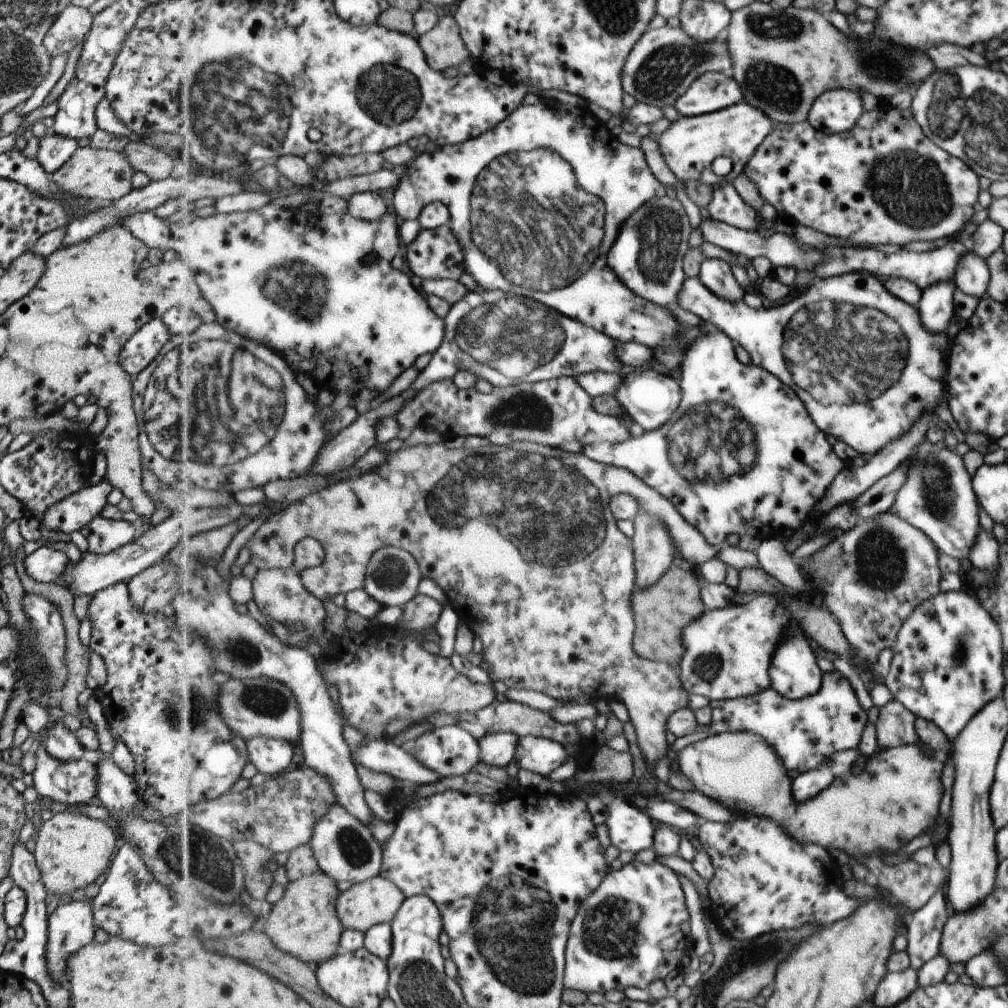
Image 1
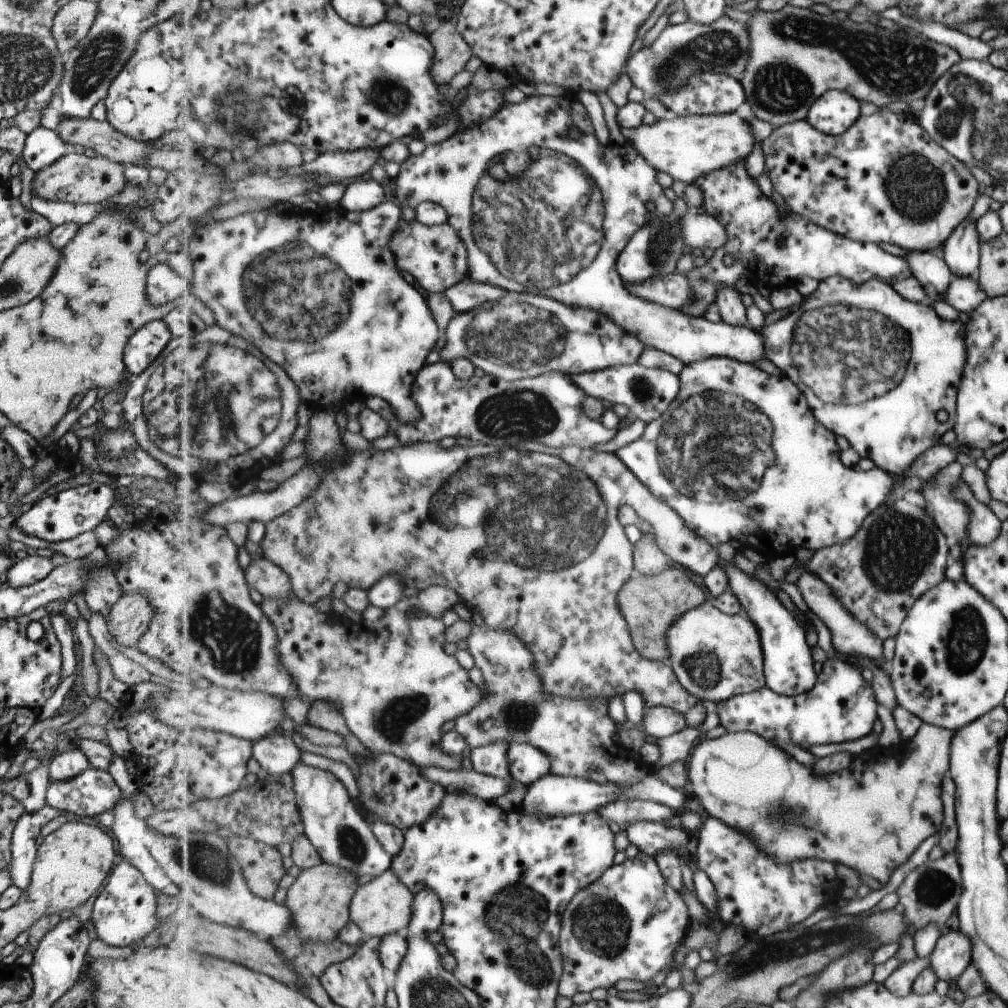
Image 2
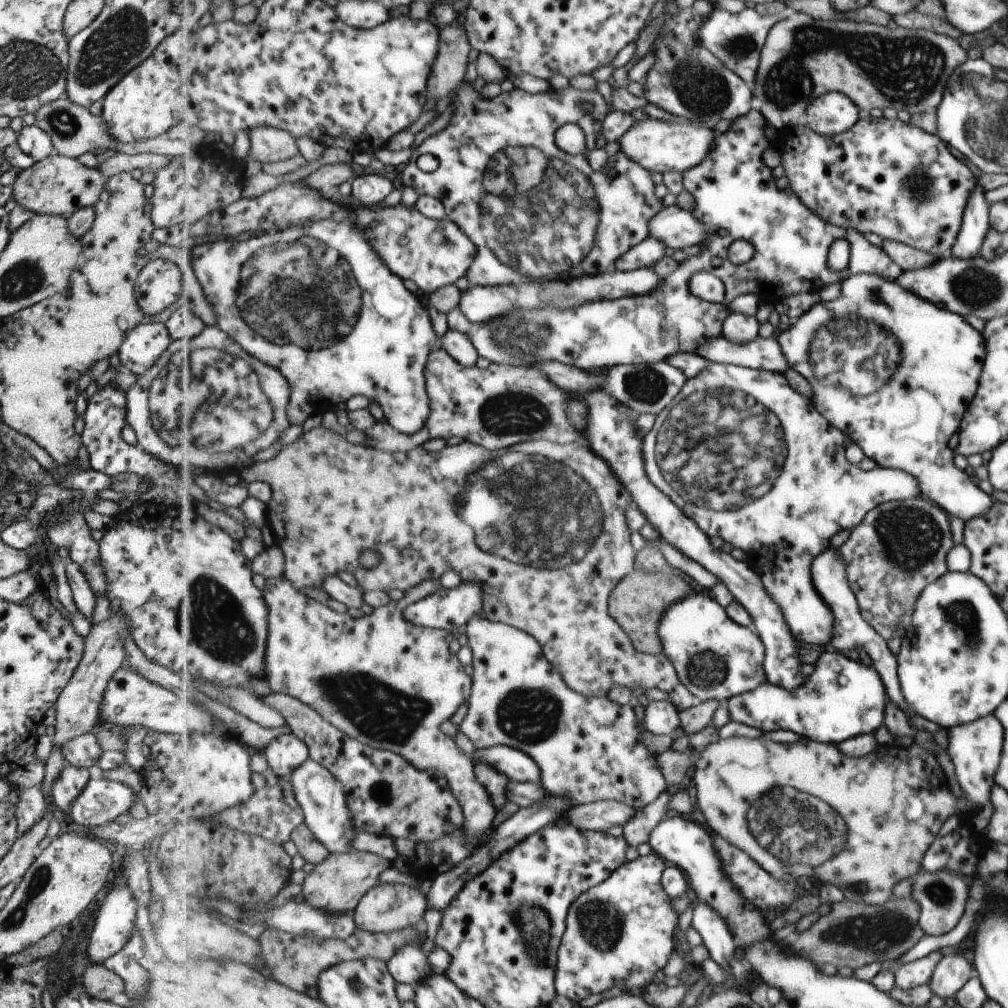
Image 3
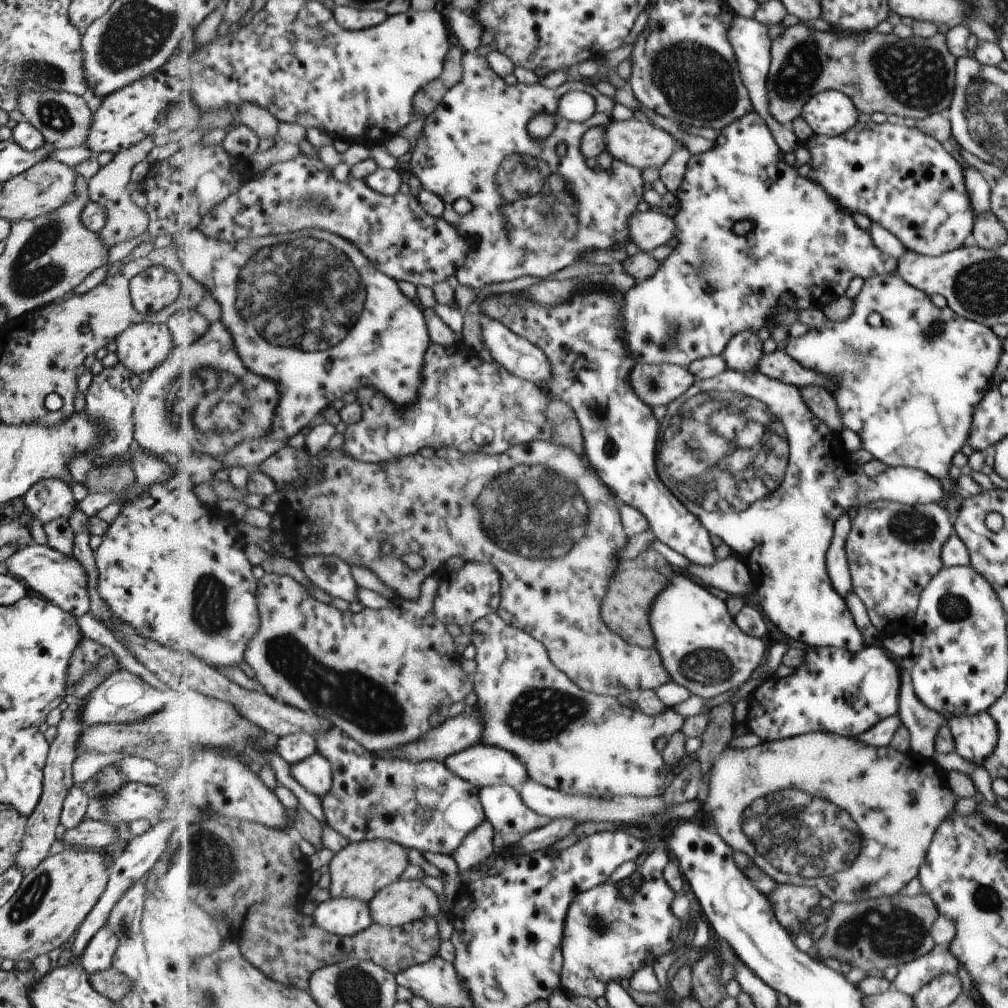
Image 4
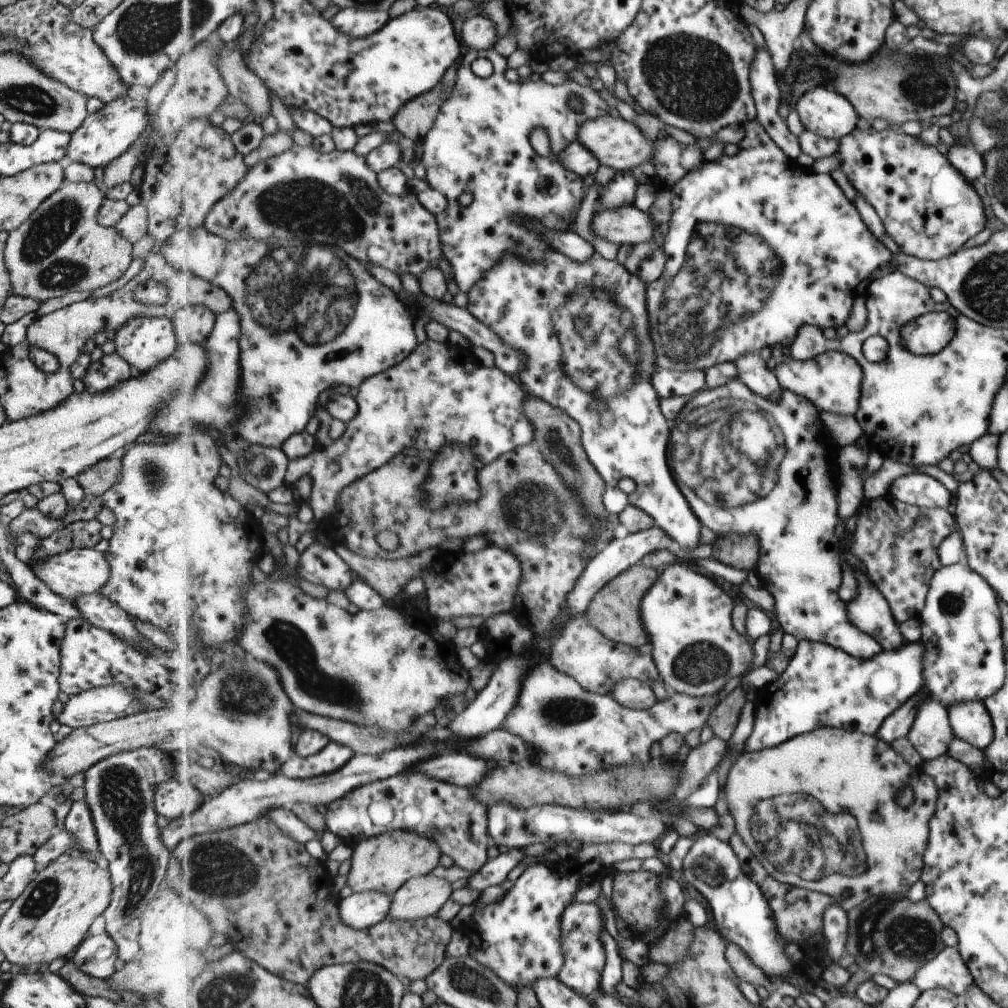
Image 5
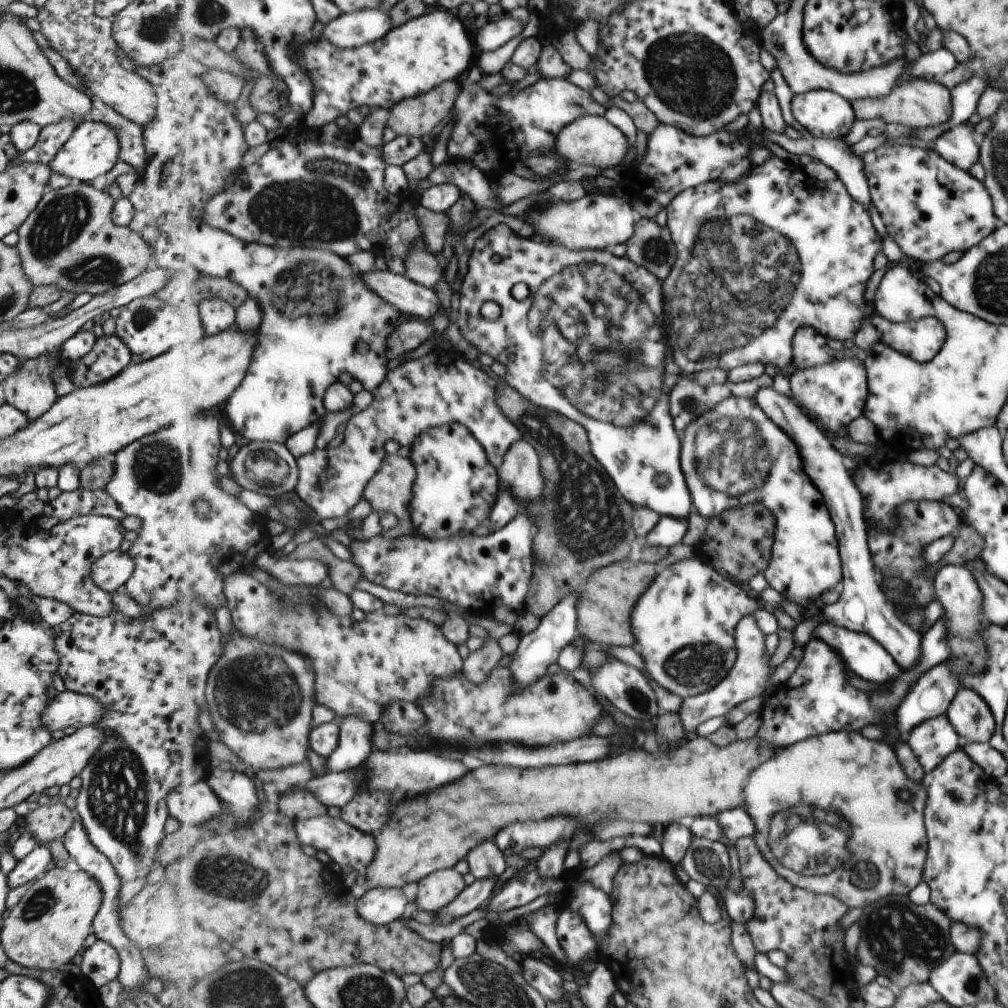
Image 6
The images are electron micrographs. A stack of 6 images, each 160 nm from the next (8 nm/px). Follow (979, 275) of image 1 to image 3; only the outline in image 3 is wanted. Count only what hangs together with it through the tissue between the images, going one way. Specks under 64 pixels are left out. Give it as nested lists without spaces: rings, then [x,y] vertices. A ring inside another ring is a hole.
[[[977,187],[971,192],[971,196],[964,208],[963,222],[960,226],[959,235],[952,246],[953,257],[966,259],[980,254],[980,246],[988,229],[988,208],[984,191]]]

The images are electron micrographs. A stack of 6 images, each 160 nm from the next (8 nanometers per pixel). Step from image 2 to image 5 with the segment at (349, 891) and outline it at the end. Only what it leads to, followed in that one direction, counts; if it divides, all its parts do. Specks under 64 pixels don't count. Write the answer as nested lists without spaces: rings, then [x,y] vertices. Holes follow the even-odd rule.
[[[397,829],[395,832],[386,832],[362,840],[353,848],[347,884],[355,893],[379,891],[392,896],[412,878],[431,875],[431,872],[439,866],[443,854],[435,839],[425,838],[417,831]]]

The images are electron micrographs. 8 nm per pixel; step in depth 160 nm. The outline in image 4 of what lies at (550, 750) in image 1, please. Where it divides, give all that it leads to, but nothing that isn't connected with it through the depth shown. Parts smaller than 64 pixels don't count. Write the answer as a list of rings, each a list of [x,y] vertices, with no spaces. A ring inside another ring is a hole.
[[[479,744],[444,762],[457,776],[473,782],[477,786],[491,784],[521,784],[527,778],[527,768],[523,762],[505,748]]]

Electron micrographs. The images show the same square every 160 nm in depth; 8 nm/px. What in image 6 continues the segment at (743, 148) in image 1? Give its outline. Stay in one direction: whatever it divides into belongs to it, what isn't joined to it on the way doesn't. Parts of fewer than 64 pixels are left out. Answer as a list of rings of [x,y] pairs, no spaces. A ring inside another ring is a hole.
[[[587,115],[568,124],[556,140],[555,151],[571,165],[597,166],[599,168],[617,166],[629,150],[627,136],[613,126],[605,116]]]

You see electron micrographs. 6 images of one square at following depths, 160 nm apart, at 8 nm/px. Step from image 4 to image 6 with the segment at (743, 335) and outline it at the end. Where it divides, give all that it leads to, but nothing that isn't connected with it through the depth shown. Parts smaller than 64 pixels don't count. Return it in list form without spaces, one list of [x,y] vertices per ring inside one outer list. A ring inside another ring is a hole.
[[[773,387],[770,389],[761,389],[756,396],[759,406],[765,411],[765,414],[780,426],[797,444],[801,444],[801,456],[805,456],[805,466],[807,472],[812,477],[822,493],[825,494],[825,500],[829,504],[829,510],[833,514],[832,519],[836,523],[836,530],[840,540],[840,553],[844,560],[844,578],[841,582],[841,595],[837,602],[825,606],[824,615],[820,618],[822,622],[830,621],[836,625],[853,632],[867,632],[877,644],[893,657],[893,660],[899,665],[901,671],[912,669],[919,662],[921,654],[921,634],[906,625],[900,618],[897,618],[893,601],[884,595],[879,584],[877,572],[873,570],[871,564],[872,555],[868,548],[868,537],[865,532],[863,522],[863,502],[861,496],[849,478],[845,470],[845,458],[841,452],[831,444],[832,439],[825,434],[824,430],[813,420],[793,398],[779,394]]]

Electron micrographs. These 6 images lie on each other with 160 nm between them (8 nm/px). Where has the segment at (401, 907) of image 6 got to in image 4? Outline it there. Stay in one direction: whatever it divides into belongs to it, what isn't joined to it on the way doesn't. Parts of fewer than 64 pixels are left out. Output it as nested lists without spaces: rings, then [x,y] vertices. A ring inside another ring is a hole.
[[[349,897],[331,898],[328,901],[324,901],[317,906],[311,916],[314,918],[314,925],[319,925],[330,933],[339,936],[359,934],[374,924],[370,902]]]

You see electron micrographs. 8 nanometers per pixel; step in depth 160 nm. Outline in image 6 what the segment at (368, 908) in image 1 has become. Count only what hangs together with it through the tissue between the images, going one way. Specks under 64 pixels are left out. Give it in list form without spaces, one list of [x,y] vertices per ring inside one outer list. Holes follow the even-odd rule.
[[[455,868],[434,872],[418,883],[415,904],[418,909],[436,913],[451,904],[467,886],[463,874]]]

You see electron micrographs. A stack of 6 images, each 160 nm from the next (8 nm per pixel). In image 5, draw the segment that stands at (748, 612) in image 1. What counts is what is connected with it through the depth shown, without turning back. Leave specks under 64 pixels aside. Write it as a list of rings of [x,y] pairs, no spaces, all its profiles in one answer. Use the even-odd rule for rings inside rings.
[[[675,562],[661,573],[655,586],[645,594],[640,611],[652,646],[651,656],[660,672],[659,680],[669,691],[694,697],[715,695],[749,668],[755,652],[751,647],[751,639],[734,627],[735,607],[733,598],[719,584],[715,584],[709,576],[697,572],[693,566],[687,566],[685,562]]]

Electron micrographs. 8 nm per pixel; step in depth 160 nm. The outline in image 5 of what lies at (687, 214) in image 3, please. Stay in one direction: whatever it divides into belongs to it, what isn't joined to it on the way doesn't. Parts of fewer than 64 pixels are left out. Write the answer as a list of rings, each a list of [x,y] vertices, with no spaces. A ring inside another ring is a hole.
[[[625,205],[612,208],[612,211],[599,211],[596,215],[593,214],[591,224],[597,236],[619,246],[633,246],[653,238],[653,221],[655,220],[649,211],[643,212],[633,205]]]

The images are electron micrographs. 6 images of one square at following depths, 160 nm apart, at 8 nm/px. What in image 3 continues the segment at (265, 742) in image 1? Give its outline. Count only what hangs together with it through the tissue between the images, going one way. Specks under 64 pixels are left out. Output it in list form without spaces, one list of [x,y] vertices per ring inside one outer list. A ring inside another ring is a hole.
[[[290,732],[273,739],[262,754],[277,777],[291,781],[292,774],[310,758],[310,748]]]

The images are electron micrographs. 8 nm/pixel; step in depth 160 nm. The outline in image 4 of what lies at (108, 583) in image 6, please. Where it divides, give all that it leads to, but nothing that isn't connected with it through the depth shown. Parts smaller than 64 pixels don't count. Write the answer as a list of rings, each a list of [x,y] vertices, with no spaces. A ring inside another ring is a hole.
[[[33,544],[17,547],[16,551],[6,560],[7,574],[20,579],[32,594],[43,597],[75,618],[89,610],[87,575],[84,568],[72,556],[65,556],[46,544]]]

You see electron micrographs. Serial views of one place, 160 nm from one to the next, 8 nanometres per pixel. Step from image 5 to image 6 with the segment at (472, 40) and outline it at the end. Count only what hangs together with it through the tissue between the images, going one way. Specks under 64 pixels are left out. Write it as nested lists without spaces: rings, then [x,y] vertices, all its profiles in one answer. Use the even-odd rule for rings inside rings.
[[[505,16],[500,20],[489,21],[483,28],[477,30],[475,43],[481,52],[493,52],[527,29],[527,24],[521,25],[521,20]]]

